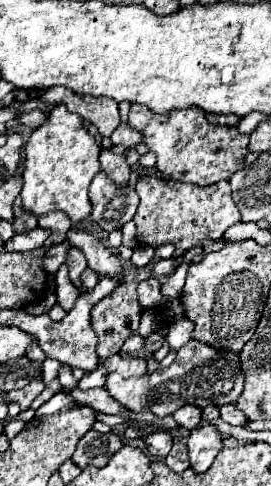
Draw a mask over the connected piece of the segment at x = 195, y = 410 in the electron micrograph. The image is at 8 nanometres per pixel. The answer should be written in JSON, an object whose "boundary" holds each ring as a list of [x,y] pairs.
{"boundary":[[[188,404],[188,406],[178,408],[172,416],[174,416],[174,420],[176,420],[182,428],[194,430],[196,424],[200,422],[200,418],[202,418],[202,408],[198,408],[198,406],[194,406],[194,404]]]}

